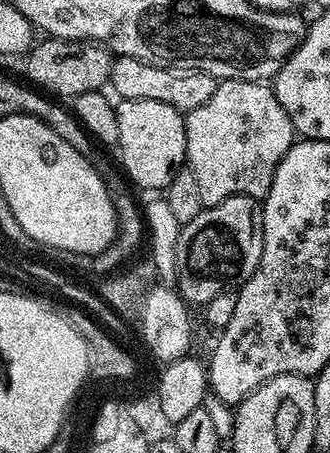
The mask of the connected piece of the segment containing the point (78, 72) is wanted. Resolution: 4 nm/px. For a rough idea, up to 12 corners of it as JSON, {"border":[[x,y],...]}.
{"border":[[38,40],[28,80],[57,99],[109,85],[115,57],[91,41]]}

